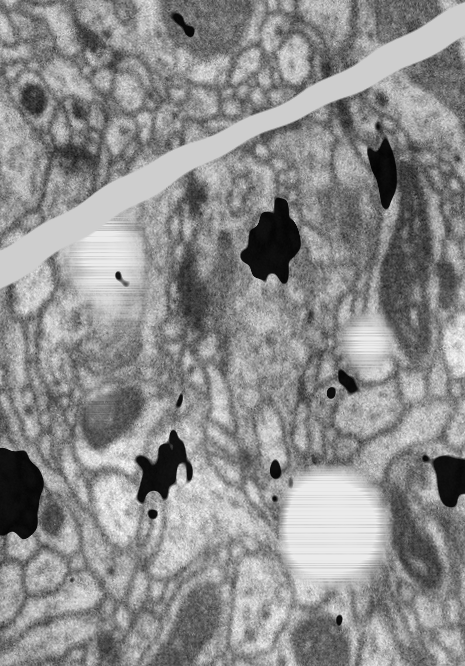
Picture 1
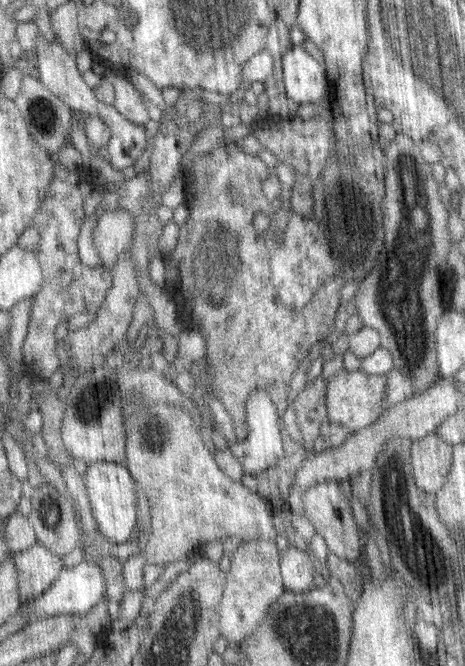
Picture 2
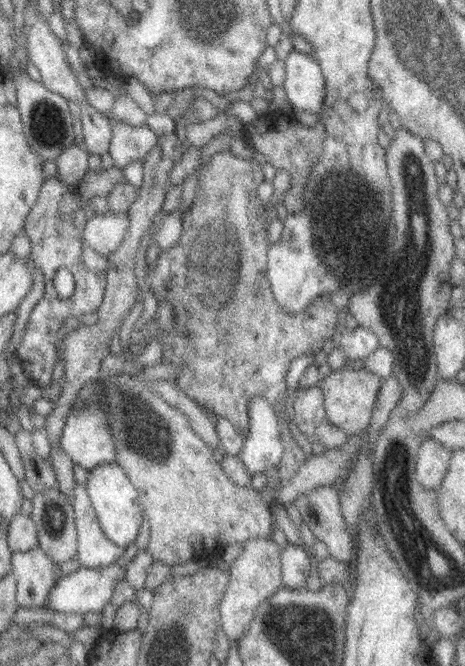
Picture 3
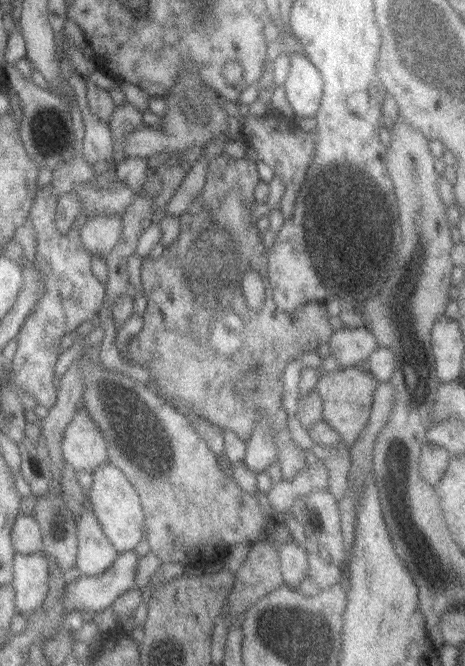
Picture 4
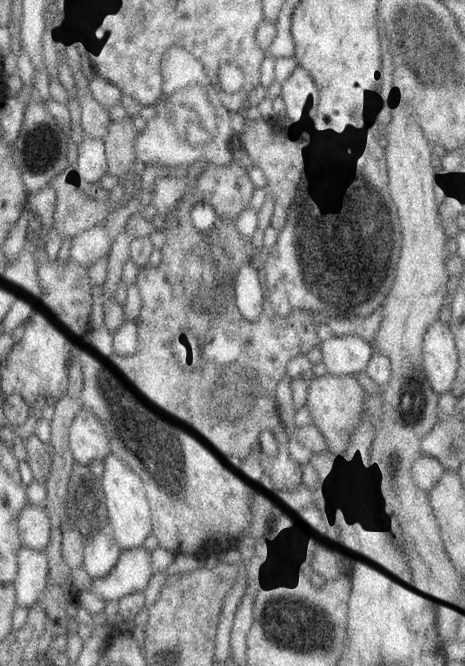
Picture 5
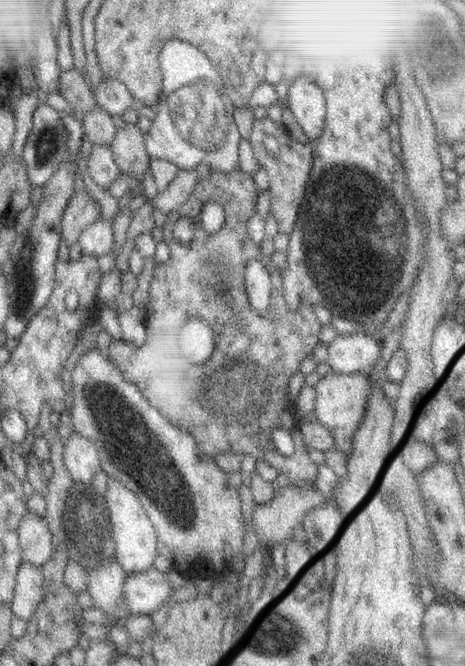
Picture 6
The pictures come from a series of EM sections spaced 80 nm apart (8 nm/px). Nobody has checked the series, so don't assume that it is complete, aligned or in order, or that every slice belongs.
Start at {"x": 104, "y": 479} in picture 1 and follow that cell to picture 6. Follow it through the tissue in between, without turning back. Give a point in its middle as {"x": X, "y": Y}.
{"x": 135, "y": 541}

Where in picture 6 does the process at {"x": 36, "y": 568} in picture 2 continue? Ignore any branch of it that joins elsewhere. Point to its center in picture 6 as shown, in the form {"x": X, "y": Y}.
{"x": 27, "y": 592}

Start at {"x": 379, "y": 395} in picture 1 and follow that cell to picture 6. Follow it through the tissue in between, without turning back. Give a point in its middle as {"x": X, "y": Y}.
{"x": 339, "y": 400}

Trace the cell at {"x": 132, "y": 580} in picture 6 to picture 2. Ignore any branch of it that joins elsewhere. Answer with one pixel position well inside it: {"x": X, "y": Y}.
{"x": 77, "y": 589}

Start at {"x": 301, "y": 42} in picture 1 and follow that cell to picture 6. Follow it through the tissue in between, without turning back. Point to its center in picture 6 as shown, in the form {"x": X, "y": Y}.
{"x": 305, "y": 100}

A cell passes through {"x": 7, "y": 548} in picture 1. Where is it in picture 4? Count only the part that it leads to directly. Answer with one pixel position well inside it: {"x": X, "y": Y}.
{"x": 25, "y": 536}

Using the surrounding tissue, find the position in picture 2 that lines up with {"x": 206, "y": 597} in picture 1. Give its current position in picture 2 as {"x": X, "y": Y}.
{"x": 199, "y": 584}

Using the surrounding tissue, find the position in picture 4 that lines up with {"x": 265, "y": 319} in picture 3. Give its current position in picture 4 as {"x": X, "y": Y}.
{"x": 265, "y": 319}

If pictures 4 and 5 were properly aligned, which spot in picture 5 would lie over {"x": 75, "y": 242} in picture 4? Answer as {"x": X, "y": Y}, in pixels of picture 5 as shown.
{"x": 66, "y": 256}

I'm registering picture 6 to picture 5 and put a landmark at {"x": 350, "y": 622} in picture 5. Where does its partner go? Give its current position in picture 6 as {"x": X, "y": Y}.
{"x": 334, "y": 627}

